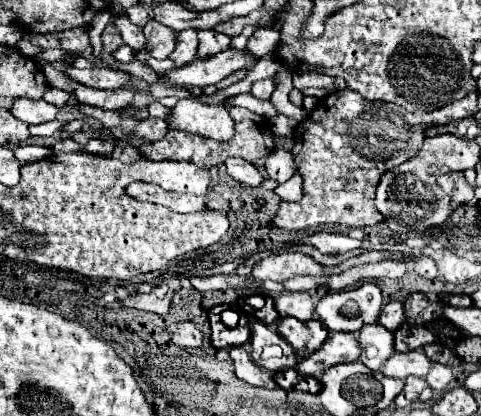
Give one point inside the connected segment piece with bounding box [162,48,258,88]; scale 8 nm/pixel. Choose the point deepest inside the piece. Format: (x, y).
(210, 71)

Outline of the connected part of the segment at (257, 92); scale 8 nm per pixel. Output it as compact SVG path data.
M272 78L260 80L260 82L256 82L256 84L252 86L252 94L254 94L256 98L260 98L260 100L268 100L270 94L272 94L272 90L274 90L274 82L272 82Z

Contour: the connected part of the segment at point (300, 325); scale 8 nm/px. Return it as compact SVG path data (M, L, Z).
M282 318L278 322L278 334L294 346L294 350L298 352L298 358L306 358L324 344L328 330L320 320L300 322L296 318Z

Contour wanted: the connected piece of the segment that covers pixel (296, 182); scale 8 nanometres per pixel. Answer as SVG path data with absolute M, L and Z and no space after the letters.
M296 172L288 182L280 184L276 190L274 190L282 200L286 202L296 202L302 198L302 176L300 172Z

